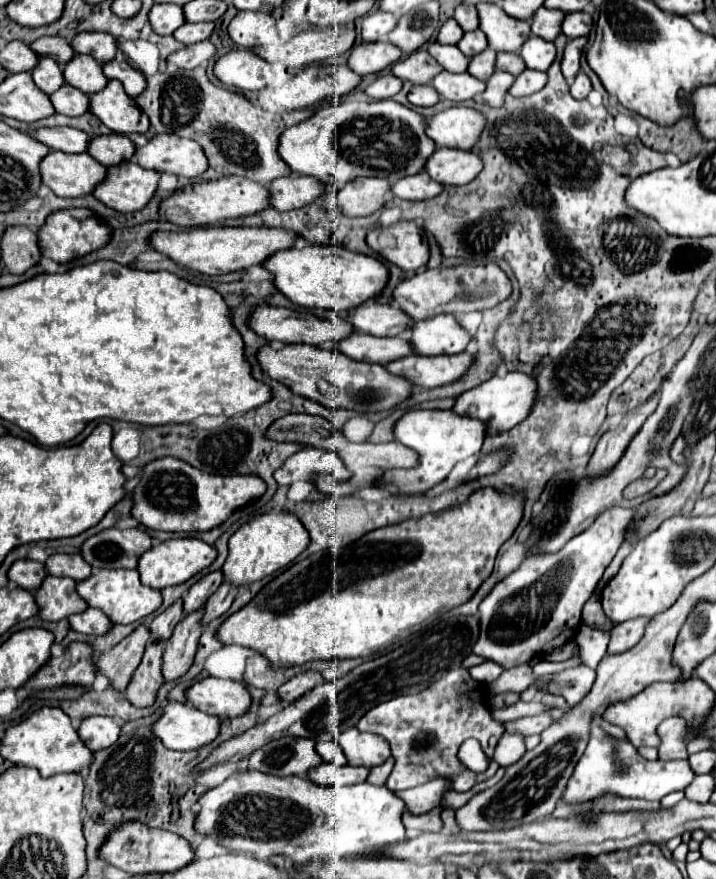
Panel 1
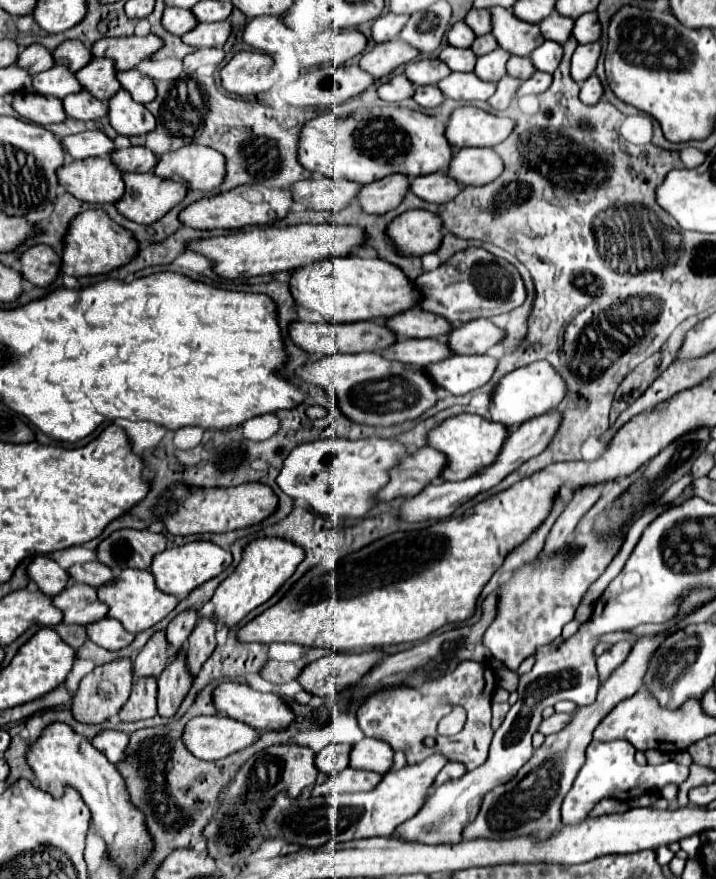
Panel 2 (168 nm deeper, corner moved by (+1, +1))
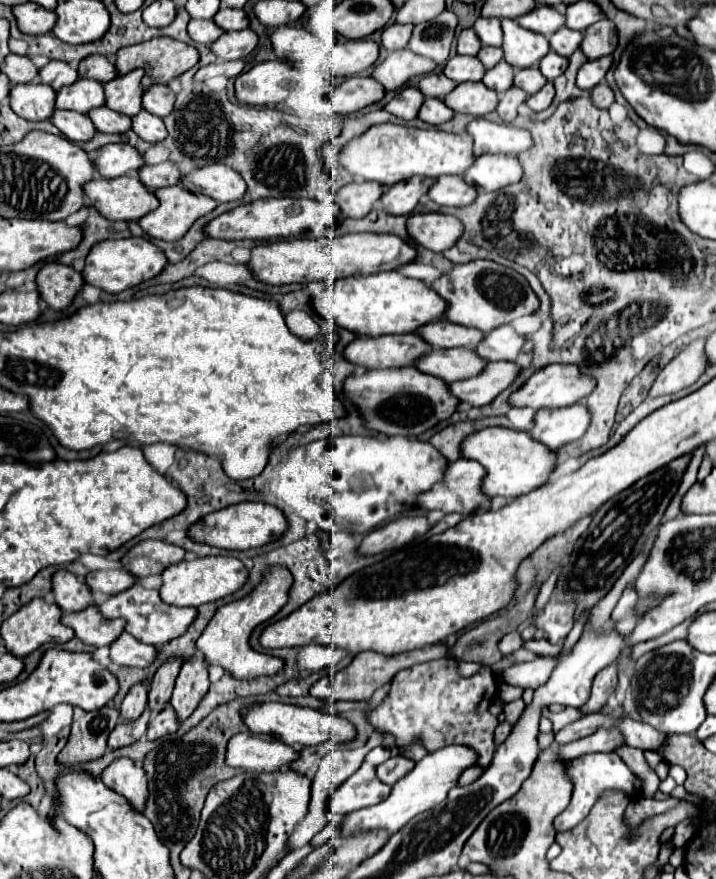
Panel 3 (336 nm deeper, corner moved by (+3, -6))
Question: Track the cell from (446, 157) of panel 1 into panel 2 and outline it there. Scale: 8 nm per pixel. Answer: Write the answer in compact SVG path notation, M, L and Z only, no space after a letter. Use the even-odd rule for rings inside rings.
M463 147L455 151L445 175L449 175L461 185L485 185L497 179L501 171L503 163L493 149Z

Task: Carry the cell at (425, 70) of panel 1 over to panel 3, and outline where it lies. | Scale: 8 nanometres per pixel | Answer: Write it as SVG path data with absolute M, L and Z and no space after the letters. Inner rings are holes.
M431 72L421 76L419 80L419 90L427 96L427 98L445 98L457 84L453 80L449 80L445 74L441 72Z

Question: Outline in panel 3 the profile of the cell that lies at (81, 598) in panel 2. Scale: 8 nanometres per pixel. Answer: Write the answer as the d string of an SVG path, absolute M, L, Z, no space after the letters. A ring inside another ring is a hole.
M89 606L87 610L63 616L63 624L71 626L75 630L75 636L85 644L99 648L99 646L111 646L111 642L115 642L115 638L123 634L127 622L123 622L123 618L109 620L95 606Z

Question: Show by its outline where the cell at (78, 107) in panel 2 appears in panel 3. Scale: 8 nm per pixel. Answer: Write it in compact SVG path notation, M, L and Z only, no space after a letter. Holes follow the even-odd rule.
M97 108L89 112L89 118L97 126L99 132L111 132L111 134L125 134L131 130L131 118L125 114L119 114L111 108Z

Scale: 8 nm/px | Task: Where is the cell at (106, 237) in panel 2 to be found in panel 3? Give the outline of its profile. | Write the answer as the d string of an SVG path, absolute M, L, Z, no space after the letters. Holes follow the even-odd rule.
M125 238L125 240L105 240L95 244L95 248L89 252L83 278L87 284L93 284L105 292L117 294L121 290L133 288L145 280L151 280L163 272L163 266L167 264L167 258L161 248L151 244L145 238Z

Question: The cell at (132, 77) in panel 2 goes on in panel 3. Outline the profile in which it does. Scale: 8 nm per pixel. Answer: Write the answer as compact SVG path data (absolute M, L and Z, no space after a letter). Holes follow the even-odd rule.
M151 86L149 90L145 90L143 94L143 106L147 112L165 118L167 114L171 114L171 110L175 110L175 92L169 90L167 86Z

